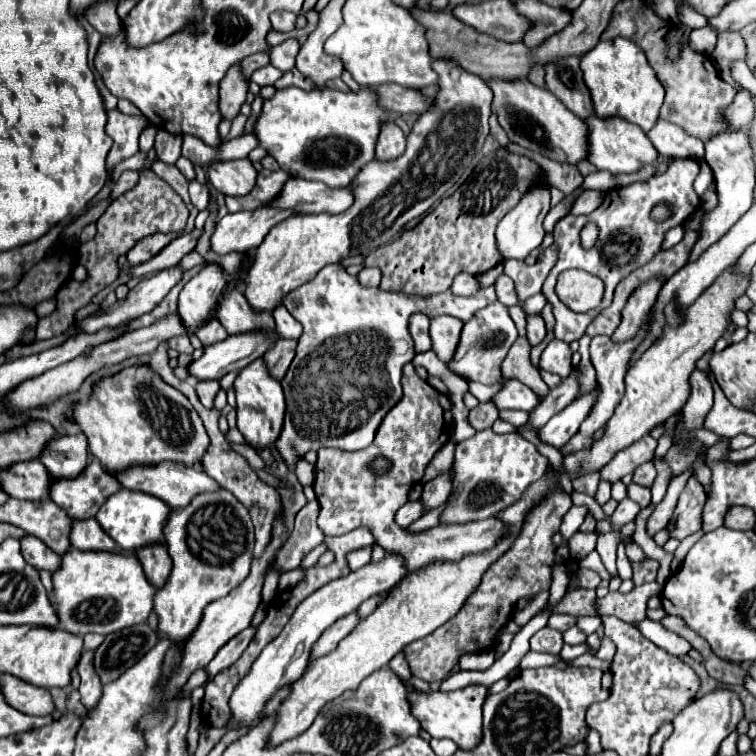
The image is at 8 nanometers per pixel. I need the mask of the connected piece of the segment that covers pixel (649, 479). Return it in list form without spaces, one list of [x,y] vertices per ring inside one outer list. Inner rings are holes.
[[[652,462],[642,464],[642,466],[634,472],[634,482],[640,484],[640,486],[648,486],[648,488],[650,488],[652,482],[654,482],[654,478],[656,478],[656,468],[654,468]]]

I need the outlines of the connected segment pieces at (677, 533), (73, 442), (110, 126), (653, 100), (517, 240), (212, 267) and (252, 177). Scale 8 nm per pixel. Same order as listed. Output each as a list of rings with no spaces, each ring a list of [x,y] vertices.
[[[690,476],[690,490],[684,490],[680,494],[678,506],[674,510],[674,518],[668,524],[672,538],[684,540],[686,536],[690,536],[702,528],[704,502],[706,502],[706,496],[704,496],[702,484],[696,480],[696,476]]]
[[[80,432],[76,436],[56,436],[44,446],[40,462],[52,478],[74,478],[88,464],[88,442]]]
[[[118,110],[108,112],[108,122],[106,122],[106,134],[114,140],[114,146],[108,154],[106,166],[108,172],[112,172],[114,164],[118,164],[124,158],[130,158],[132,154],[138,152],[138,136],[146,128],[148,120],[144,116],[126,116]]]
[[[628,38],[598,42],[594,50],[580,56],[580,68],[598,118],[620,116],[640,126],[644,132],[648,132],[656,124],[660,106],[664,102],[664,88],[646,62],[644,52],[634,42],[628,42]]]
[[[540,186],[536,190],[530,190],[520,200],[520,204],[502,218],[502,222],[496,228],[496,248],[500,250],[502,262],[506,262],[510,258],[524,260],[534,248],[538,248],[542,244],[542,238],[546,234],[542,222],[544,222],[548,210],[550,210],[550,192],[546,190],[546,186]]]
[[[208,264],[182,288],[178,300],[178,316],[184,326],[188,326],[188,330],[194,332],[210,320],[224,286],[222,268],[218,264]]]
[[[248,158],[214,162],[208,168],[210,184],[224,196],[244,196],[256,186],[256,170]]]

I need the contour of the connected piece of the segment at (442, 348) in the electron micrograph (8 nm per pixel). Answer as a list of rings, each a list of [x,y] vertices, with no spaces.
[[[440,316],[434,318],[430,324],[430,336],[432,336],[432,350],[436,356],[448,364],[452,360],[452,354],[456,352],[456,342],[460,340],[462,322],[452,316]]]

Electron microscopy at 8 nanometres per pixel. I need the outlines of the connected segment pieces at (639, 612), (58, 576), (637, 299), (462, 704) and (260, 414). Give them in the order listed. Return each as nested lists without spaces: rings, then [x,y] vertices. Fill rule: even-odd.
[[[656,581],[636,586],[630,592],[609,592],[605,597],[598,598],[598,610],[602,616],[614,614],[628,624],[638,624],[646,618],[646,602],[650,596],[658,594],[660,586]]]
[[[72,548],[64,554],[62,568],[52,574],[52,582],[52,604],[60,616],[62,630],[76,636],[88,632],[106,636],[110,632],[146,622],[152,612],[152,598],[156,594],[156,586],[148,582],[140,560],[122,552],[84,552]]]
[[[650,278],[650,282],[644,282],[640,284],[628,298],[624,310],[622,310],[622,322],[620,326],[616,328],[612,340],[614,342],[622,342],[622,340],[628,340],[632,338],[640,324],[644,322],[650,306],[656,302],[656,294],[660,292],[660,286],[664,284],[666,280],[664,278]]]
[[[470,684],[454,692],[408,692],[408,704],[412,714],[420,720],[422,728],[432,738],[450,738],[462,750],[472,750],[480,742],[482,732],[482,704],[486,698],[486,686]]]
[[[254,360],[236,376],[234,390],[236,390],[238,430],[246,436],[246,440],[254,448],[272,446],[280,436],[280,428],[284,422],[284,408],[286,408],[280,382],[268,374],[268,366],[264,360]]]

